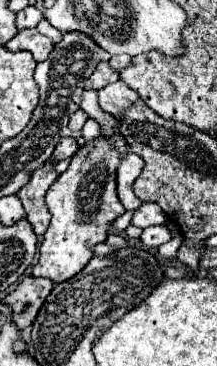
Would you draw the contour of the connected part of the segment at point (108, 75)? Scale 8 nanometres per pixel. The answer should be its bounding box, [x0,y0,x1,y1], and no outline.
[86,63,118,89]

